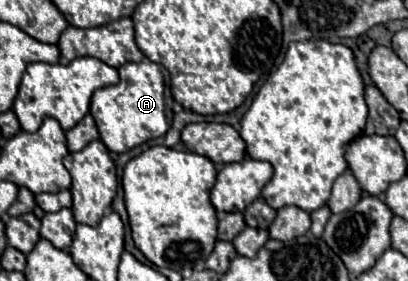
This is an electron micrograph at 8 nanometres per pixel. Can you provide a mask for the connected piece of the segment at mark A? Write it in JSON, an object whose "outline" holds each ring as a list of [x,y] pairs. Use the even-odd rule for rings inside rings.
{"outline":[[[144,58],[138,64],[126,64],[118,68],[120,82],[106,86],[94,92],[90,114],[96,120],[100,130],[100,140],[108,146],[110,152],[122,154],[134,146],[144,144],[146,140],[160,138],[168,132],[172,124],[172,106],[174,99],[169,88],[170,78],[165,68]]]}

